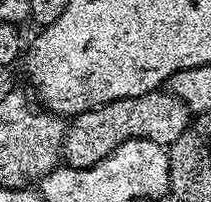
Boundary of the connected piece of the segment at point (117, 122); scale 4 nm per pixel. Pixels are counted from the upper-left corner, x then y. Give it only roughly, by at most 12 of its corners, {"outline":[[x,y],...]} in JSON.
{"outline":[[167,90],[71,117],[62,160],[102,162],[128,139],[170,146],[188,107]]}

